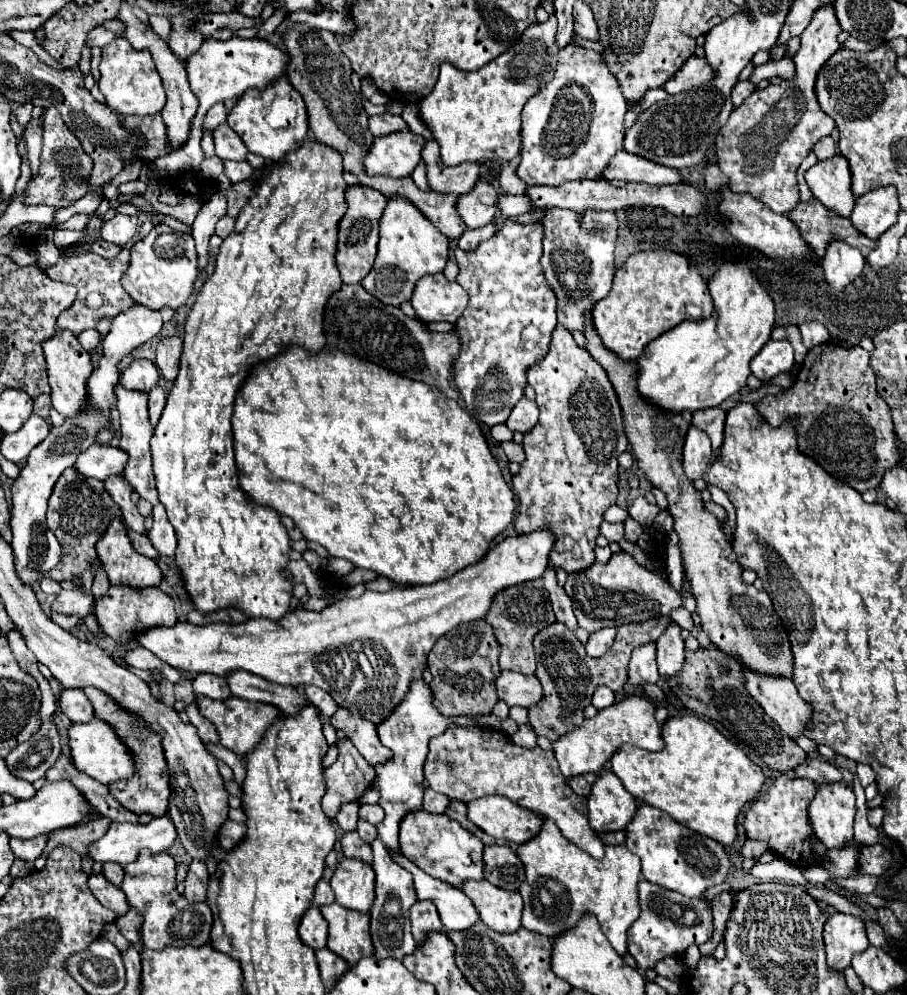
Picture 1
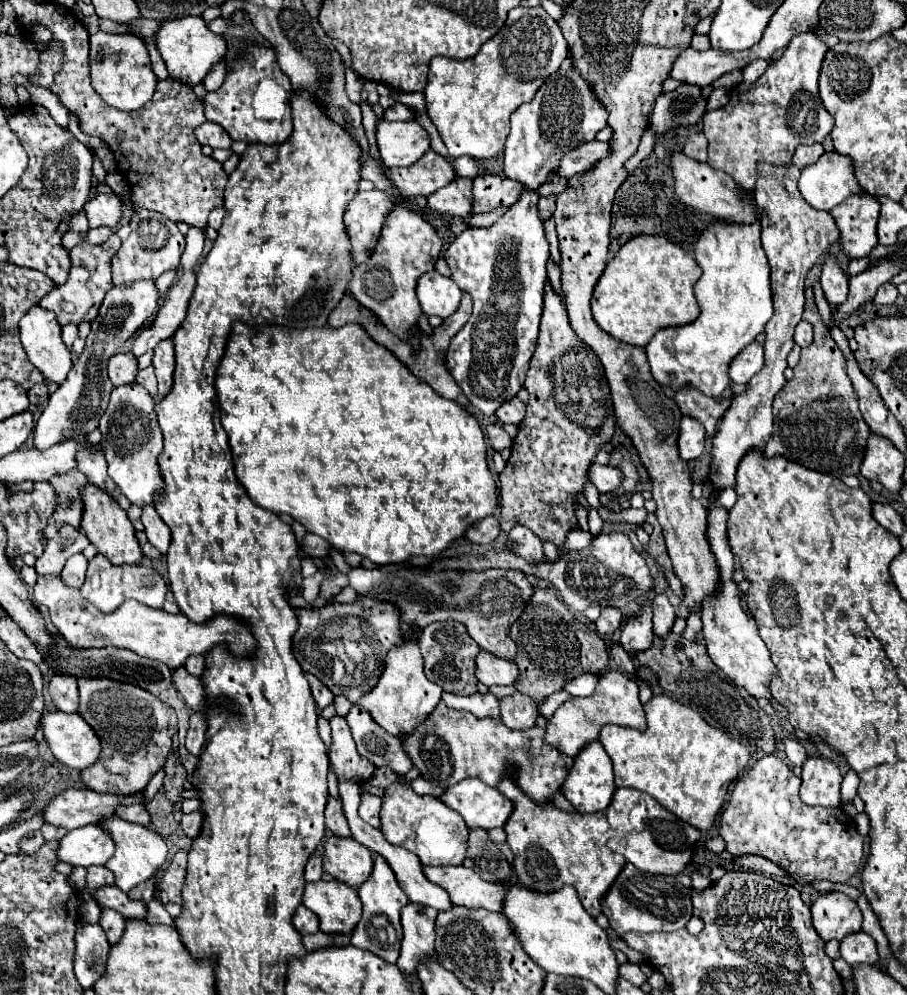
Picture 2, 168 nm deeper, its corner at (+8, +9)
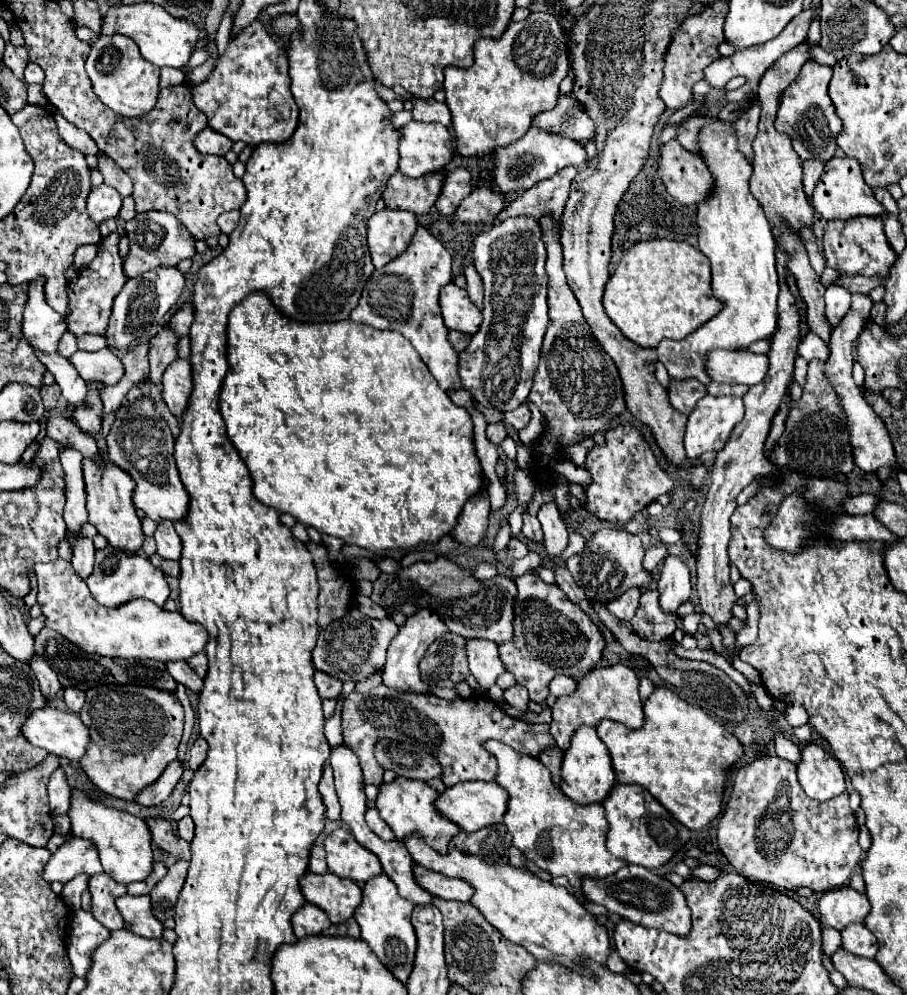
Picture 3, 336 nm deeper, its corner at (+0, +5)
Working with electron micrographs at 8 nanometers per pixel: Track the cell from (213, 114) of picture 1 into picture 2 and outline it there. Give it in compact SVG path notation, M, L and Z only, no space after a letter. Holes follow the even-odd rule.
M220 63L220 65L216 65L216 67L206 75L206 79L204 79L204 87L206 87L206 91L214 91L214 89L218 89L218 87L222 85L224 77L226 77L226 63Z

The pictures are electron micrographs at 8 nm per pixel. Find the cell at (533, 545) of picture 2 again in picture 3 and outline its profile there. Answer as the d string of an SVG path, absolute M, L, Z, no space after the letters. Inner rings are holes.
M528 511L522 513L522 519L524 519L524 527L522 527L522 533L534 541L542 541L544 535L542 535L542 525L536 517L532 517Z

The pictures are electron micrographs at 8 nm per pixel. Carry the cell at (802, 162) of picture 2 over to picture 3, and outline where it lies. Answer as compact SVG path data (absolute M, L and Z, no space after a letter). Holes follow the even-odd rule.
M804 161L804 189L806 189L806 197L812 197L812 191L822 175L824 163L820 161Z

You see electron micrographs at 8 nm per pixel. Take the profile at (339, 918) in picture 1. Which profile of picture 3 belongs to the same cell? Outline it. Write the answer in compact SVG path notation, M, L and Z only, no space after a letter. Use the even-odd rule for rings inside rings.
M306 873L306 877L300 881L300 889L306 901L324 909L334 925L348 921L362 901L362 891L354 881L332 873Z

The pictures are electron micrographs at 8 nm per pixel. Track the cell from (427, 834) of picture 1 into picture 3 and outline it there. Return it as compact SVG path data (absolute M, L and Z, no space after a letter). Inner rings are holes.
M394 777L394 781L390 783L382 783L378 797L376 797L376 809L380 813L380 817L390 825L390 829L394 831L396 839L408 837L412 833L418 833L424 837L424 841L438 849L440 853L446 853L452 837L460 831L458 825L454 825L452 821L446 821L444 817L440 817L434 809L434 801L436 801L438 793L424 781L414 781L408 777Z

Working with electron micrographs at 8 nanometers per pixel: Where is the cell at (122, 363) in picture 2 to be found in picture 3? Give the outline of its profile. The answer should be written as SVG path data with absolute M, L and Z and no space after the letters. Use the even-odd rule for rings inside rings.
M100 349L94 353L76 351L68 361L86 383L116 385L122 377L122 363L114 353L110 353L110 349Z

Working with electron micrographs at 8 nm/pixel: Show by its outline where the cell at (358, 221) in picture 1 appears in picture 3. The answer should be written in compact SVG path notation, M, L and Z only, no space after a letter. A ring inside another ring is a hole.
M382 209L368 219L368 247L372 263L382 269L386 263L406 251L418 221L414 213L400 209Z

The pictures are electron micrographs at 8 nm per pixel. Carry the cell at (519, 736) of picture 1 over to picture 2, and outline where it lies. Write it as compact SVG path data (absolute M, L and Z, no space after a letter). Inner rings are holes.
M522 693L500 699L502 723L510 729L530 729L536 723L538 709L534 701Z

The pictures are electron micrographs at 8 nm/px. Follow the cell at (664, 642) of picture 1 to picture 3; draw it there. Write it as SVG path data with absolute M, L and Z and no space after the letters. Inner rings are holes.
M674 555L664 559L664 567L658 579L660 605L666 613L676 613L676 609L690 597L690 569Z

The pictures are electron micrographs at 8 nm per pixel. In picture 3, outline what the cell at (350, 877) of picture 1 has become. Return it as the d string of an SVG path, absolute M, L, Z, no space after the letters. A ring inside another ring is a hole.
M340 827L324 839L324 851L328 861L328 871L338 877L348 877L352 881L368 881L370 877L382 873L378 857L368 849L362 849L350 831Z

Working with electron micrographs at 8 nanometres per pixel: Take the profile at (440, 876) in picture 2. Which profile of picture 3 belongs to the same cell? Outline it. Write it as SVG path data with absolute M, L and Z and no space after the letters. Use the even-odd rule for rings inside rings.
M414 865L414 879L416 883L428 891L430 895L436 895L436 897L442 897L442 899L454 899L454 901L470 901L470 895L472 895L472 889L468 883L460 881L460 879L452 879L452 877L446 877L442 873L436 873L436 871L428 871L424 867L418 867Z

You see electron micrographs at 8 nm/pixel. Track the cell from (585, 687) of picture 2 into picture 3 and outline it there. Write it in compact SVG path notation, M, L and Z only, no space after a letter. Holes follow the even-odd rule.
M558 675L558 677L554 677L554 681L550 681L550 693L554 697L560 697L564 693L572 693L574 691L574 685L576 685L576 681L572 677Z

